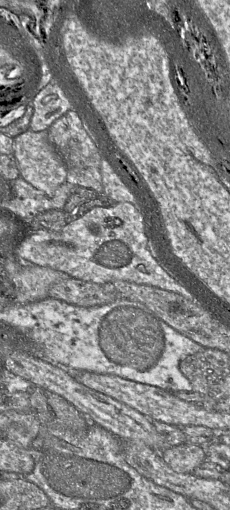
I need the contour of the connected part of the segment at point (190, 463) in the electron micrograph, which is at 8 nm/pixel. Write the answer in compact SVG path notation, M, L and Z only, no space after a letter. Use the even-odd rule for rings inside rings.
M183 443L162 449L160 455L164 462L178 473L193 473L206 458L205 447Z

